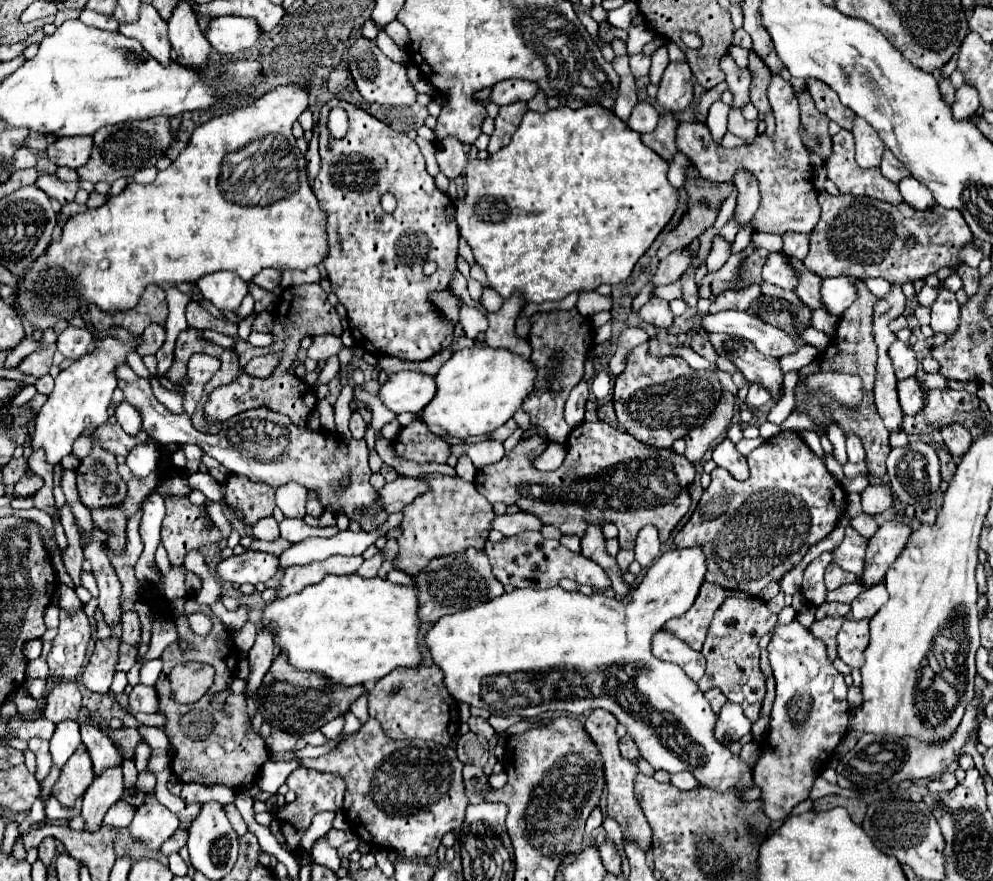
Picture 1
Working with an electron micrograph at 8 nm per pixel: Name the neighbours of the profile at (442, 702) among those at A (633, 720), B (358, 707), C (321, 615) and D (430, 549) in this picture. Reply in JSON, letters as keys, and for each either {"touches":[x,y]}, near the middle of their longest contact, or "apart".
{"A":{"touches":[444,684]},"B":{"touches":[367,704]},"C":{"touches":[391,671]},"D":"apart"}

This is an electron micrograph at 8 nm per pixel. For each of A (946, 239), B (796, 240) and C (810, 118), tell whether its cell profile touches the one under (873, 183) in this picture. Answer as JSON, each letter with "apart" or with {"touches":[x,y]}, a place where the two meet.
{"A":{"touches":[873,198]},"B":"apart","C":{"touches":[830,148]}}

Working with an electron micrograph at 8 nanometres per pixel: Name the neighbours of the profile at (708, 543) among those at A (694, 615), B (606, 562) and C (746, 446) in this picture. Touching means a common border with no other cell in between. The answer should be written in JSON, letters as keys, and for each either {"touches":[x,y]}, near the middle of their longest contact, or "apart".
{"A":{"touches":[721,587]},"B":"apart","C":{"touches":[757,447]}}

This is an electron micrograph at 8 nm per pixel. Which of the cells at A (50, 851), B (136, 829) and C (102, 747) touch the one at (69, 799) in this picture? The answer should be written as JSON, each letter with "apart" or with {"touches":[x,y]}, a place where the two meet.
{"A":"apart","B":"apart","C":{"touches":[90,758]}}

